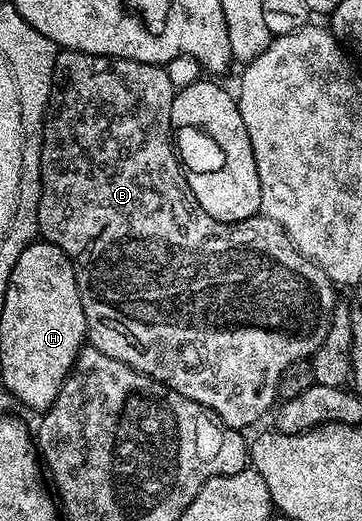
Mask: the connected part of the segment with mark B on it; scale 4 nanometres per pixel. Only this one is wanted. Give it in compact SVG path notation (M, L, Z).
M58 51L55 58L55 87L41 130L41 197L37 211L37 232L40 239L59 246L59 250L63 250L63 254L67 254L73 263L83 302L87 340L92 347L167 385L171 390L183 394L183 398L191 398L204 408L211 409L228 428L246 430L252 424L259 423L268 414L269 407L271 412L278 403L279 374L283 374L291 362L309 360L319 350L320 344L327 338L339 293L327 274L299 254L285 231L269 216L258 214L238 224L224 224L211 218L211 214L199 206L195 194L191 194L185 170L174 147L171 122L174 95L172 80L162 65L116 60L113 56L92 56L86 52Z

